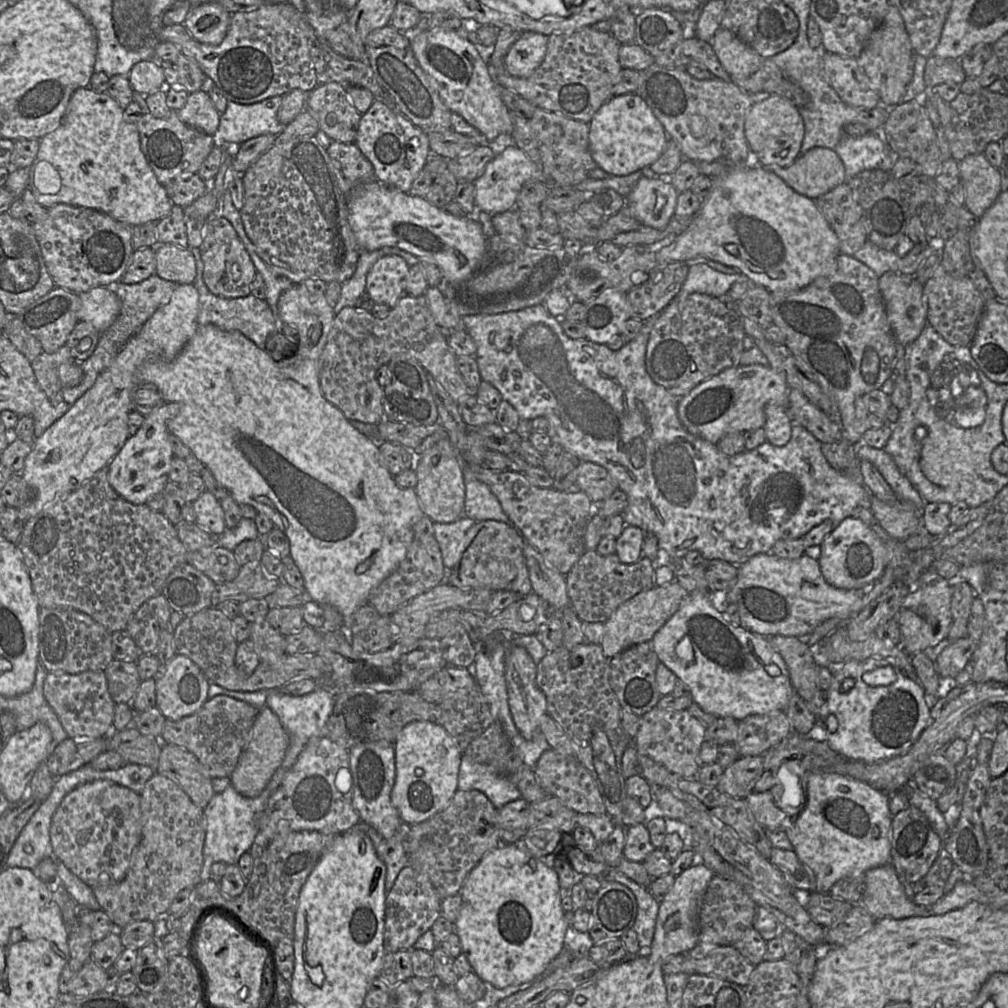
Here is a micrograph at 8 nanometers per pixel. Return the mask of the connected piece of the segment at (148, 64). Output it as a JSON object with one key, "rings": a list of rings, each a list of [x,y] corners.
{"rings":[[[156,60],[136,63],[127,77],[132,89],[145,96],[166,88],[164,71]]]}

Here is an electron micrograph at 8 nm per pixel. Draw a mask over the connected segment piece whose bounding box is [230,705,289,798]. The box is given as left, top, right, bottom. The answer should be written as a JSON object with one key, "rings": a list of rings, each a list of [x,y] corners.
{"rings":[[[266,705],[258,713],[238,763],[230,776],[230,783],[241,795],[257,797],[267,786],[274,772],[282,764],[289,745],[289,737],[278,716]]]}

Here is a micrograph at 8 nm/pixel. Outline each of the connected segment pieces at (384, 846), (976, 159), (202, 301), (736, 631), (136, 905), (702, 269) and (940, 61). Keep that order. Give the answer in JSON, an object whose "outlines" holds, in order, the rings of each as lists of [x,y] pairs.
{"outlines":[[[[362,821],[356,828],[370,838],[377,856],[386,866],[384,891],[387,894],[392,889],[401,869],[409,864],[409,855],[401,841],[401,833],[397,831],[391,838],[385,839],[374,828]]],[[[984,153],[968,155],[959,161],[960,181],[965,190],[966,207],[978,219],[993,205],[1002,192],[1002,171],[993,167]]],[[[190,248],[196,261],[196,277],[194,285],[199,293],[198,325],[213,324],[225,331],[239,331],[256,346],[265,349],[268,337],[279,330],[280,323],[266,300],[261,300],[252,294],[245,297],[223,298],[214,295],[203,279],[204,265],[199,248]]],[[[695,590],[687,593],[678,610],[654,634],[650,642],[659,661],[689,687],[693,702],[717,718],[732,717],[740,721],[750,715],[785,711],[795,692],[787,665],[769,640],[743,626],[729,622],[712,605],[705,591]]],[[[155,773],[140,792],[141,839],[134,848],[125,878],[108,887],[94,887],[94,895],[115,925],[121,929],[138,920],[154,922],[169,913],[177,894],[201,883],[205,841],[204,811],[172,779]]],[[[694,263],[689,266],[687,277],[674,300],[683,300],[692,293],[702,293],[724,299],[728,297],[731,285],[742,279],[743,275],[740,272],[725,274],[706,263]]],[[[934,54],[927,57],[924,70],[926,87],[933,88],[944,82],[960,85],[966,78],[960,59],[942,58]]]]}

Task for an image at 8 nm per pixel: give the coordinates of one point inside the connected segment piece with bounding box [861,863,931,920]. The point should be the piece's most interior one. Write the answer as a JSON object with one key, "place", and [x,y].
{"place":[883,896]}

